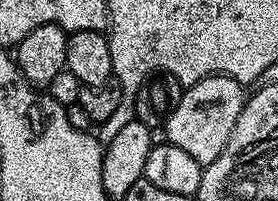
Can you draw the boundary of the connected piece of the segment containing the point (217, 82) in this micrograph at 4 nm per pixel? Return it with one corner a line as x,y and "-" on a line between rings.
208,76
199,82
188,85
182,92
185,93
182,96
180,93
176,97
173,109
164,117
164,139
168,143
179,146
179,150
184,150
186,154
191,154
191,158
195,158
195,162
199,162
202,166
215,162
215,158
219,158
219,154
223,154
223,146
227,146
227,142
235,130
235,122
239,122
239,114
247,99
246,89
238,80
232,80
229,76

